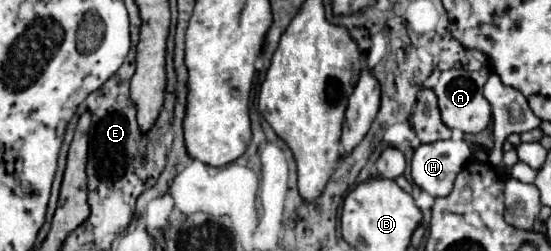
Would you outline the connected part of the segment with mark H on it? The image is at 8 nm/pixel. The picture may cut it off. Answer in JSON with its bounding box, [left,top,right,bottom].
[411,139,473,197]

